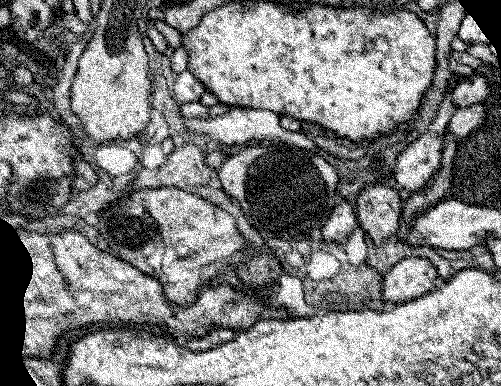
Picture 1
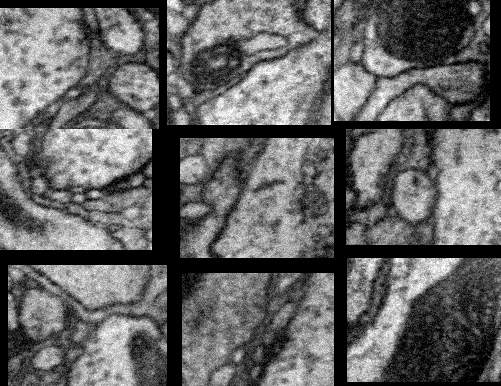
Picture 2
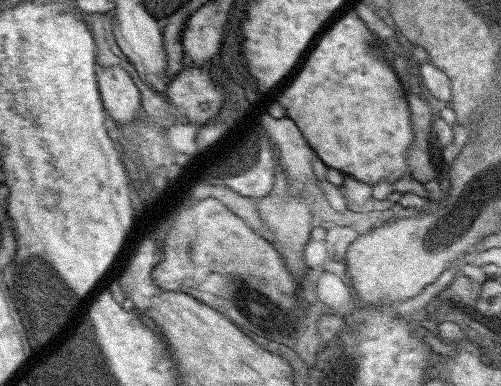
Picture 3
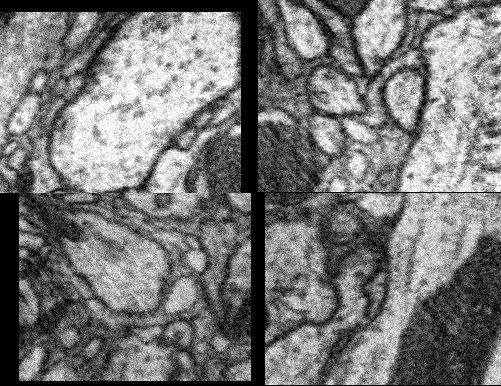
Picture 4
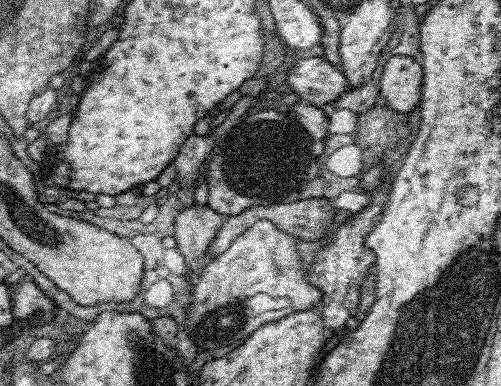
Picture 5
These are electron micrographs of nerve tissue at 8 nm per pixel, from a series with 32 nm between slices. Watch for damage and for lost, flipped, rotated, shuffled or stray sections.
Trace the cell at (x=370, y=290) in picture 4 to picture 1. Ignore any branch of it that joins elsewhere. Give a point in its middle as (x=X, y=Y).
(x=217, y=337)

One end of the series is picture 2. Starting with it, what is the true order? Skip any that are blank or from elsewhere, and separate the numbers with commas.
2, 5, 3, 1, 4

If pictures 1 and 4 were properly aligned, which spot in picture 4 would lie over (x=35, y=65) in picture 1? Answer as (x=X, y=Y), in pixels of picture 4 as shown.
(x=64, y=322)

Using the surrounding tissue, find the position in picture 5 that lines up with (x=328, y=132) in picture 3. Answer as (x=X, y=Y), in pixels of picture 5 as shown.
(x=151, y=147)

